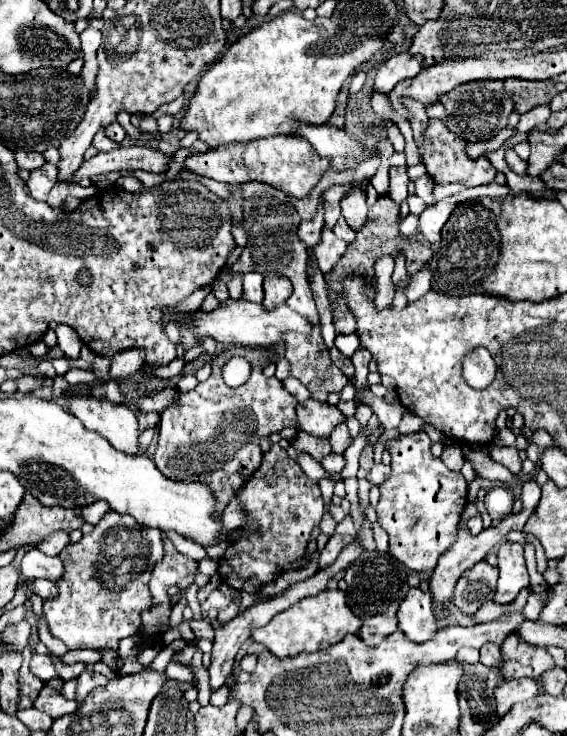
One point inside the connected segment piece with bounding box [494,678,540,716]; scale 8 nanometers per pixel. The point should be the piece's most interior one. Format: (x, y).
(508, 693)

